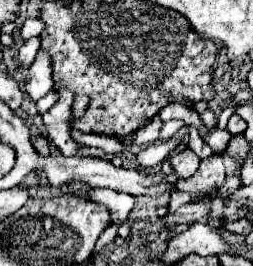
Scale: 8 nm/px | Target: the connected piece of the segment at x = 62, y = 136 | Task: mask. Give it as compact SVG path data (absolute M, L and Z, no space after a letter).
M57 86L59 100L43 114L43 124L47 126L49 140L61 150L63 156L81 156L81 146L73 142L69 136L69 116L71 116L71 104L73 104L73 92L67 86Z

